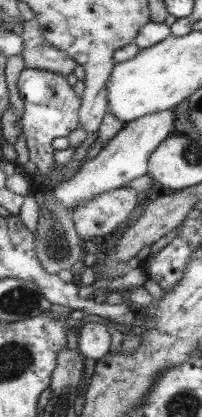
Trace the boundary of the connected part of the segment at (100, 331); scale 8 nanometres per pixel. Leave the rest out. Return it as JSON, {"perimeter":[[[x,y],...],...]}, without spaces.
{"perimeter":[[[85,322],[79,331],[75,331],[78,343],[78,353],[84,359],[89,358],[95,362],[108,353],[109,329],[95,322]]]}

